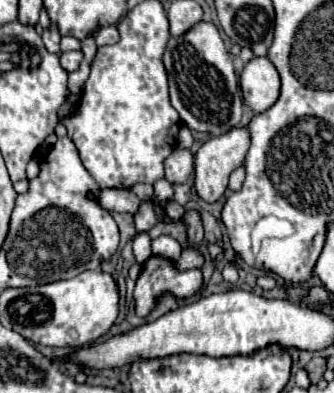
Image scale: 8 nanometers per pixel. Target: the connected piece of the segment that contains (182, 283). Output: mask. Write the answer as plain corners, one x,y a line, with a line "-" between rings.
151,256
143,262
141,274
135,282
135,314
149,314
163,294
173,294
175,298
191,298
201,290
201,286
203,274
199,268
181,272
177,270
173,260
163,256

